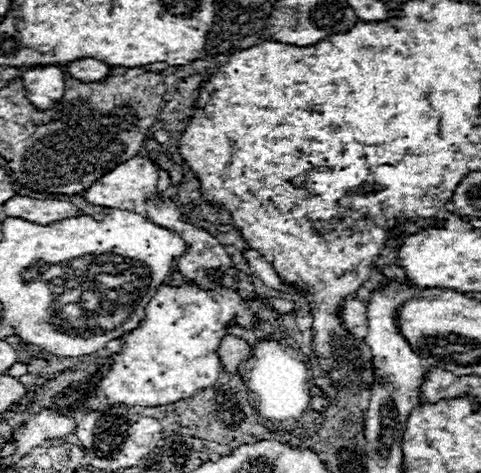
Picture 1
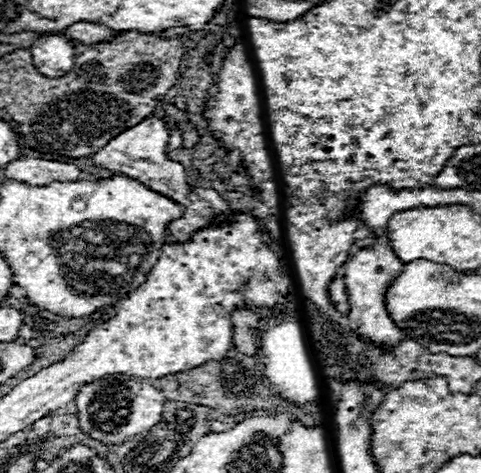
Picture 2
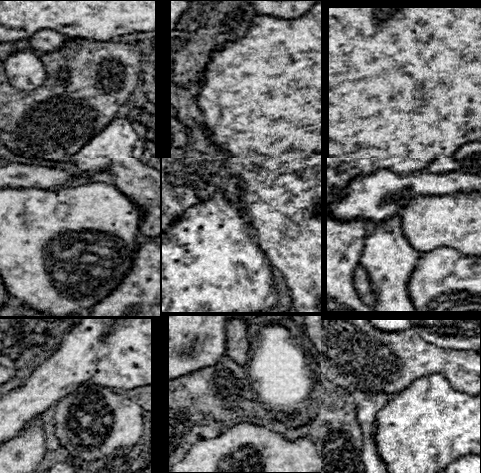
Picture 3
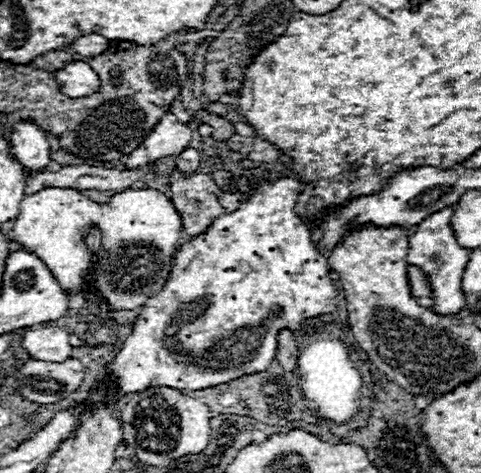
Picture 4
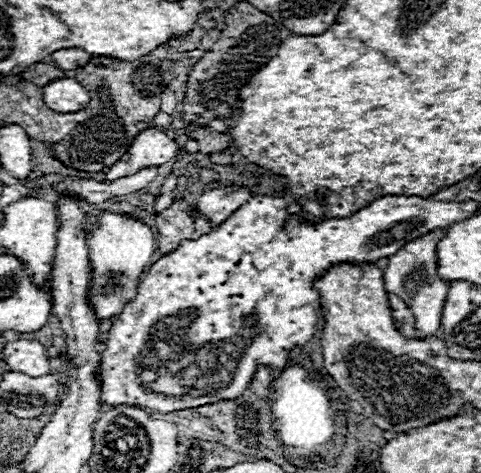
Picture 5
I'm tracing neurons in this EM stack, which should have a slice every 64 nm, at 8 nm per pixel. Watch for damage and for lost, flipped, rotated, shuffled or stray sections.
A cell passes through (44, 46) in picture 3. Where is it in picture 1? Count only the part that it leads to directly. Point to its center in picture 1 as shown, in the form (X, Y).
(81, 69)

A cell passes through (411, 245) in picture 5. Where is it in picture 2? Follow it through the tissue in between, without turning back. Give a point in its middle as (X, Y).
(369, 273)

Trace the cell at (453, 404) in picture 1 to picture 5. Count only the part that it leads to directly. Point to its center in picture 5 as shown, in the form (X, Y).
(435, 470)

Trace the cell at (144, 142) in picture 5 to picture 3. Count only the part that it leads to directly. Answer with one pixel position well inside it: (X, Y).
(111, 151)

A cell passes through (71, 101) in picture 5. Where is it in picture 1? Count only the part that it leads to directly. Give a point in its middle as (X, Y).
(44, 87)

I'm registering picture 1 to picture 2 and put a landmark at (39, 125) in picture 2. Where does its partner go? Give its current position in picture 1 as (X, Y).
(34, 160)

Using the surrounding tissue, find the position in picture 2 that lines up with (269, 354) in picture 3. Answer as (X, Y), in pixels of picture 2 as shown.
(285, 352)

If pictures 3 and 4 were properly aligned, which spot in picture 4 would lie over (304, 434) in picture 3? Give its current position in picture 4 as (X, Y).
(354, 432)

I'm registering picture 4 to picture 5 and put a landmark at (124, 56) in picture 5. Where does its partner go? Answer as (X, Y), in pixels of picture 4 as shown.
(136, 40)

